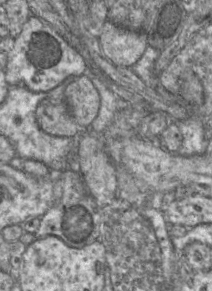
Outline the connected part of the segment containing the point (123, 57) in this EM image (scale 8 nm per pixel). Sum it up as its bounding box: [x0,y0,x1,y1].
[98,21,148,67]

